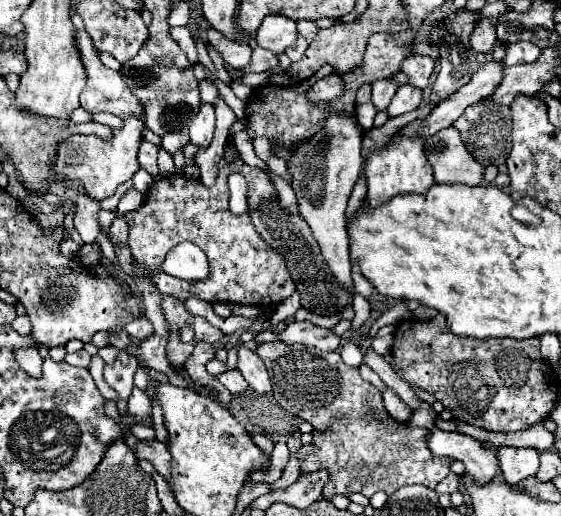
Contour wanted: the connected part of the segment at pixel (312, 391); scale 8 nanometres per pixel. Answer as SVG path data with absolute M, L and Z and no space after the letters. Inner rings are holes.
M283 341L275 343L261 343L257 347L257 355L263 359L269 379L273 385L275 401L293 415L303 417L307 423L313 425L313 445L317 447L315 453L307 453L301 459L301 473L313 473L319 469L329 471L329 481L323 487L323 497L331 499L337 493L363 493L371 497L377 491L385 491L391 495L395 489L411 483L421 483L429 489L449 475L449 467L453 463L451 457L437 457L429 453L429 445L425 445L425 437L429 437L429 429L425 427L411 427L407 421L399 421L391 417L383 405L381 391L367 383L357 367L349 367L343 363L337 351L319 351L305 345L287 345Z

